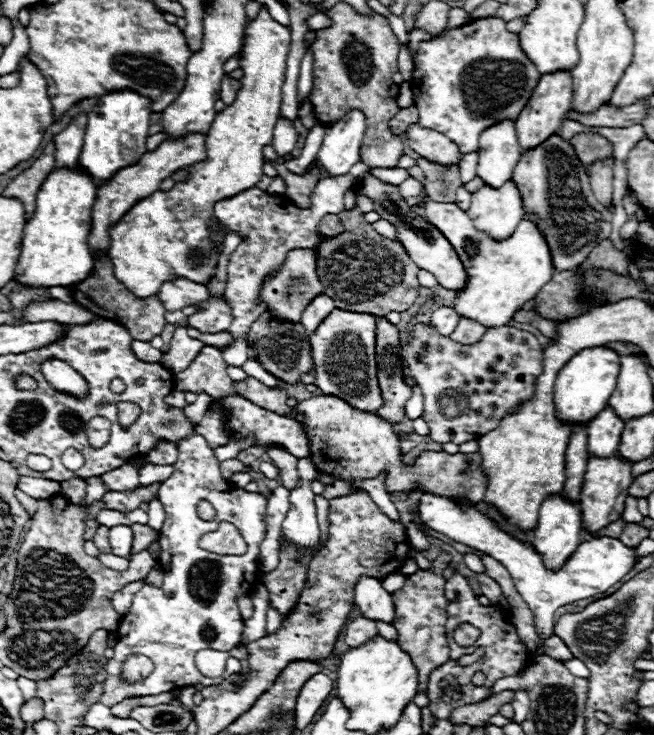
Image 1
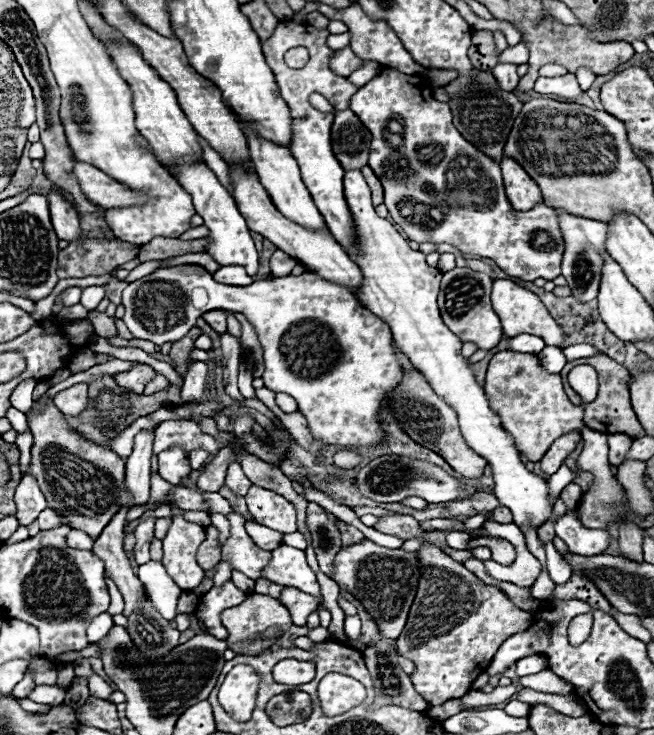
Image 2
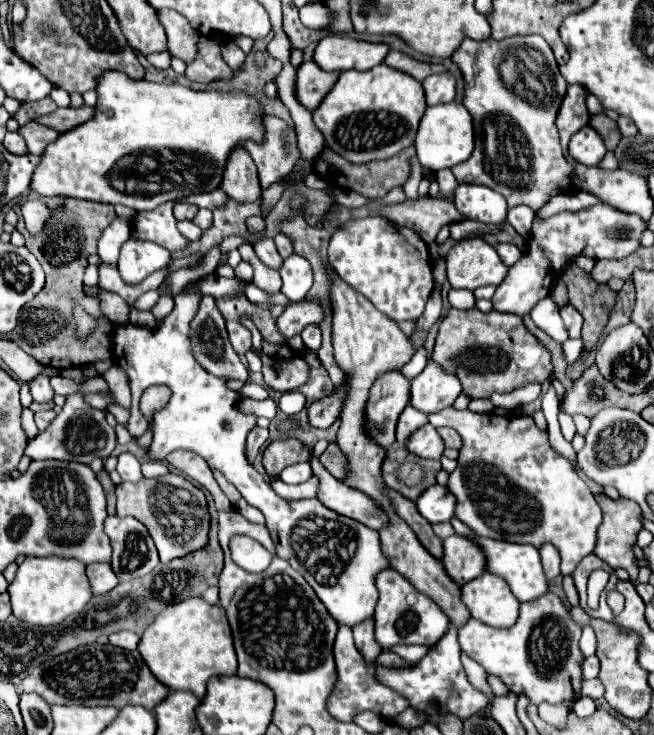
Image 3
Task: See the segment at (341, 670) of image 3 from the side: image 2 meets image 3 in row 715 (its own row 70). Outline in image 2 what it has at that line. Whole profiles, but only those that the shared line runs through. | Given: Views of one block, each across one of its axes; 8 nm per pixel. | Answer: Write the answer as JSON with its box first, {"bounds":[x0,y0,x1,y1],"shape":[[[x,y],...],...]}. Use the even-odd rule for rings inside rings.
{"bounds":[330,46,564,282],"shape":[[[350,46],[332,52],[332,58],[330,58],[330,70],[332,70],[334,74],[338,74],[338,76],[348,76],[348,74],[352,74],[354,70],[362,68],[362,64],[364,64],[364,60],[358,58],[358,56],[352,52]],[[380,66],[380,68],[378,68],[378,74],[376,74],[370,82],[366,82],[366,84],[352,96],[350,108],[352,108],[354,114],[358,114],[358,118],[364,122],[364,126],[368,126],[368,130],[372,132],[372,150],[370,150],[368,166],[372,166],[372,170],[376,172],[376,176],[380,178],[380,182],[382,182],[382,186],[384,186],[384,204],[388,206],[390,216],[392,216],[394,222],[408,234],[410,240],[414,240],[414,242],[418,242],[418,244],[422,244],[422,242],[452,244],[452,246],[456,246],[458,250],[462,250],[464,254],[476,254],[476,256],[494,260],[506,274],[516,276],[516,278],[520,278],[520,280],[530,280],[530,282],[536,280],[536,278],[554,280],[556,276],[560,276],[560,258],[562,258],[562,252],[564,252],[564,240],[562,240],[562,234],[560,234],[560,228],[558,228],[556,212],[554,212],[552,208],[548,208],[546,204],[538,204],[538,206],[530,208],[528,212],[512,210],[512,206],[510,206],[510,202],[508,202],[508,198],[506,198],[506,194],[504,194],[504,184],[502,184],[502,176],[500,176],[500,166],[498,166],[498,162],[492,160],[490,156],[486,156],[484,152],[480,152],[476,146],[472,146],[472,144],[456,130],[456,126],[452,124],[450,106],[448,106],[446,102],[434,100],[432,88],[430,88],[430,84],[424,80],[424,76],[420,76],[420,74],[410,76],[410,74],[402,74],[402,72],[398,72],[398,70],[394,70],[394,68],[388,68],[388,66]],[[392,118],[400,118],[402,124],[404,124],[404,132],[402,132],[404,142],[402,142],[400,146],[390,146],[390,144],[386,142],[386,138],[384,138],[384,130],[386,130],[386,126],[388,126],[388,122],[390,122]],[[432,210],[438,210],[442,218],[440,218],[440,220],[432,218],[432,216],[430,216]]]}

